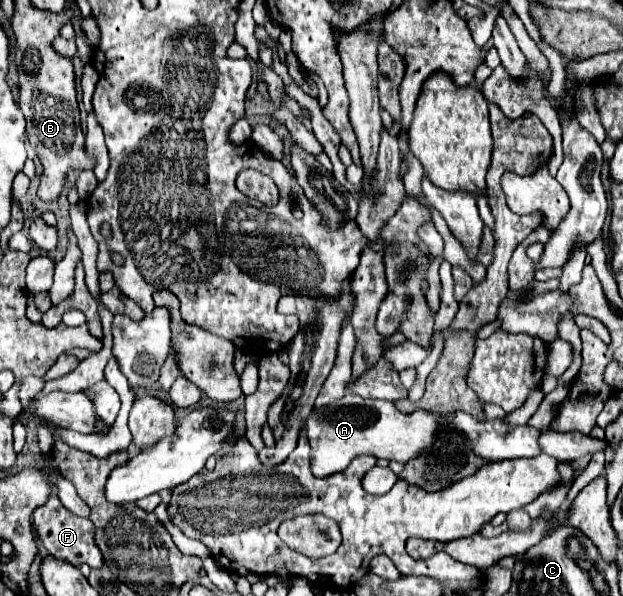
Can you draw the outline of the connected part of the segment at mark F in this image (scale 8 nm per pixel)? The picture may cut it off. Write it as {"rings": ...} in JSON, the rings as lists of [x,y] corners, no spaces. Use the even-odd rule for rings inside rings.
{"rings":[[[52,494],[44,506],[34,510],[32,524],[34,524],[34,532],[36,532],[38,540],[44,544],[44,548],[54,558],[62,558],[74,566],[80,566],[84,562],[90,566],[104,566],[102,552],[98,550],[98,544],[94,542],[94,524],[88,518],[70,514],[70,510],[66,510],[62,506],[62,502],[56,494]]]}

